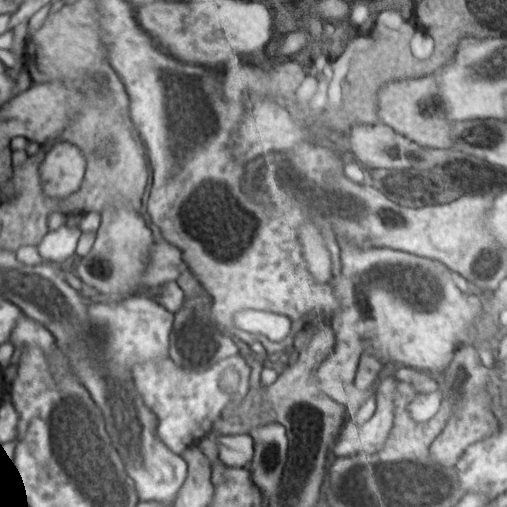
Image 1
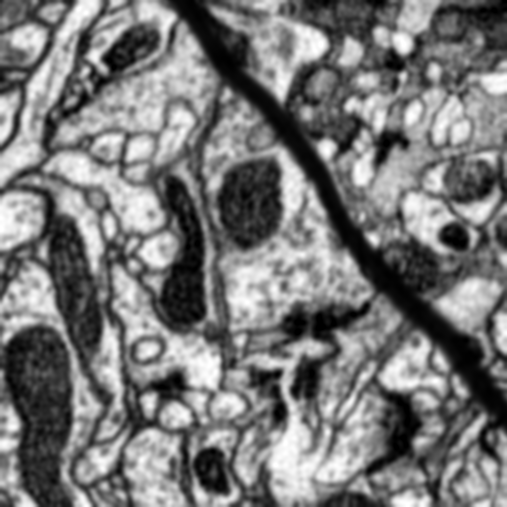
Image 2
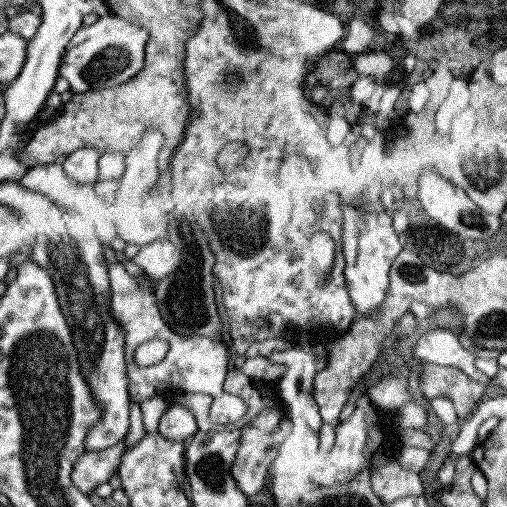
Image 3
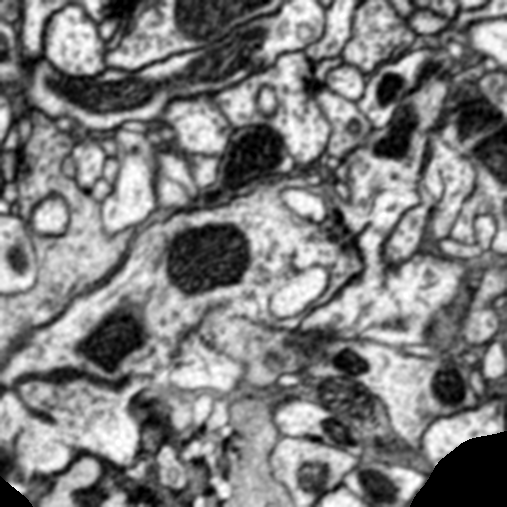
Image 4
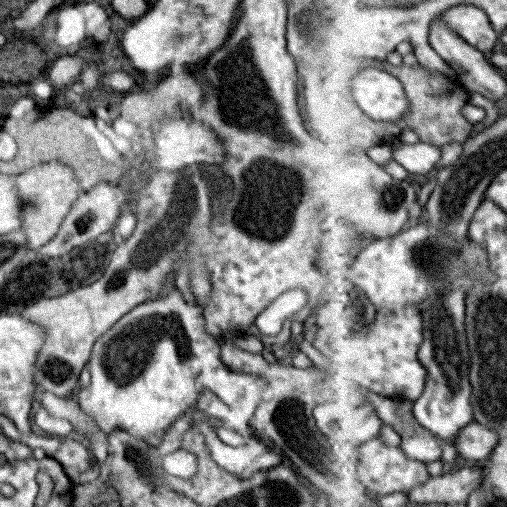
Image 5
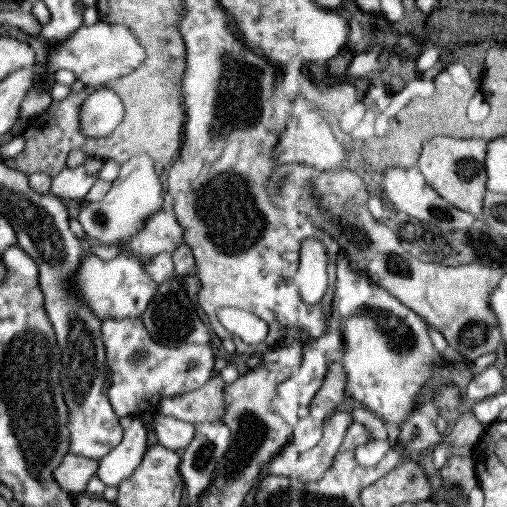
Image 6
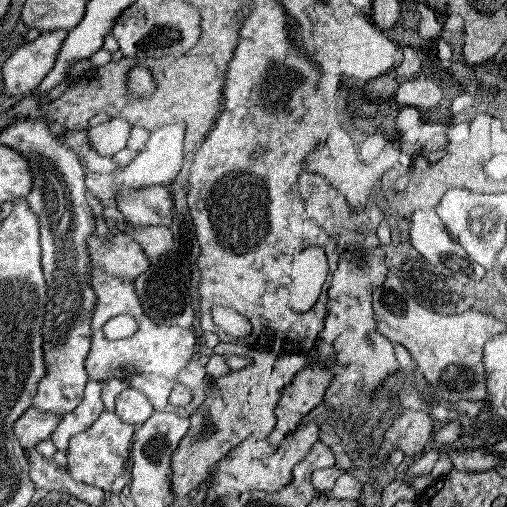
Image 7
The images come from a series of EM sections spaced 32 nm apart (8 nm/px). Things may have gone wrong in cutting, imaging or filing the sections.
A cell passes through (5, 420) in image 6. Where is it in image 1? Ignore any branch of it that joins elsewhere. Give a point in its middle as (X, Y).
(66, 468)

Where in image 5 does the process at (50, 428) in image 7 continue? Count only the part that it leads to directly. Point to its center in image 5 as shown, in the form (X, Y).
(477, 444)

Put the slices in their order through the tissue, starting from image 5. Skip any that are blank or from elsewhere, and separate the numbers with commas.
5, 1, 6, 4, 7, 3, 2

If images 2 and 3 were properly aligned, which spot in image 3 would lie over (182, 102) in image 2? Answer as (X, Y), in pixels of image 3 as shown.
(155, 120)

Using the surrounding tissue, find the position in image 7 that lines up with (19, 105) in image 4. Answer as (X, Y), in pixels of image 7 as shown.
(24, 99)

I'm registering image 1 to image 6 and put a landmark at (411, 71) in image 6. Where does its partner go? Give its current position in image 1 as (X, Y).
(346, 31)

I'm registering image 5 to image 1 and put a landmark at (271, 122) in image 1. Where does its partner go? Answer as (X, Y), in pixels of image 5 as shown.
(174, 140)

